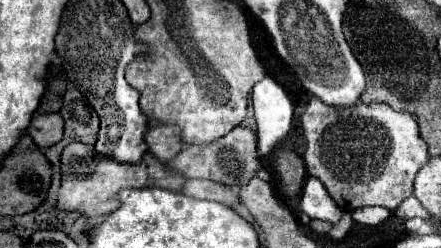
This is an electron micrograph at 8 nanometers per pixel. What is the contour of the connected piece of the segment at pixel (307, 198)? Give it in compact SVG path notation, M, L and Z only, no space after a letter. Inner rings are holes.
M313 176L308 177L303 186L301 211L311 219L327 220L331 224L337 224L343 216L343 212L331 200L326 188Z

